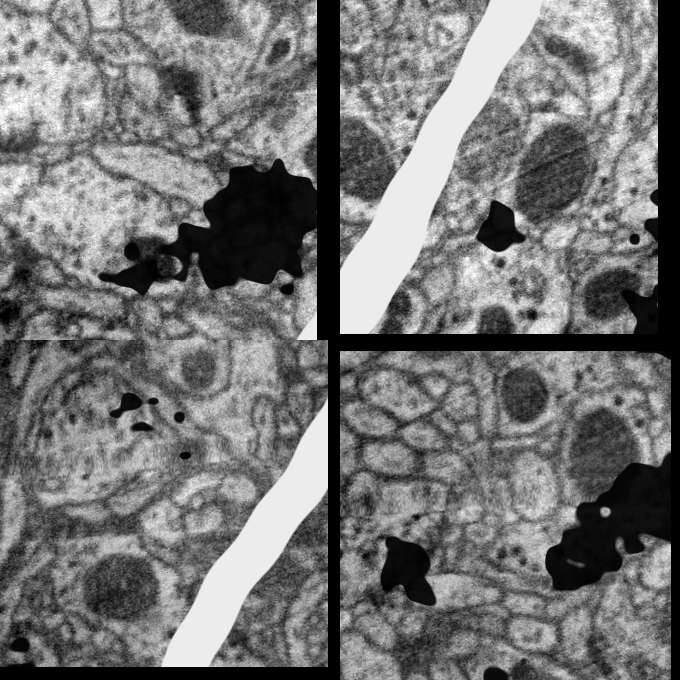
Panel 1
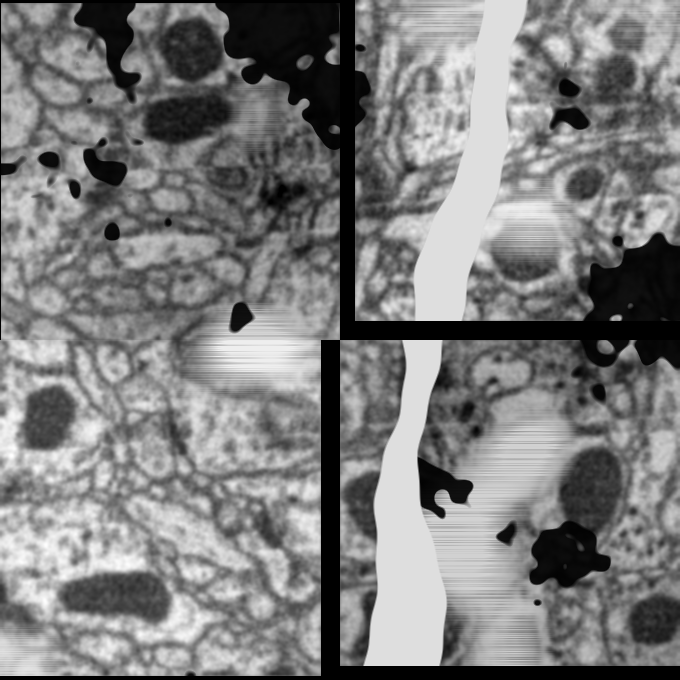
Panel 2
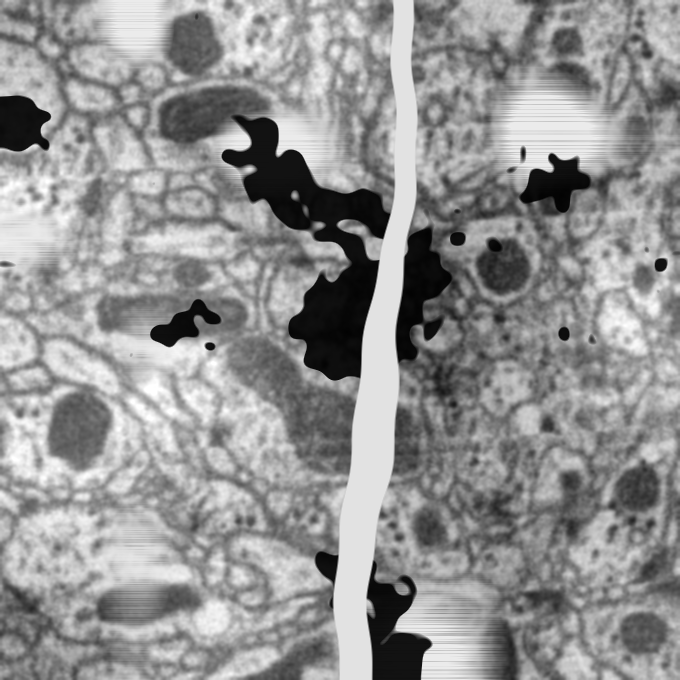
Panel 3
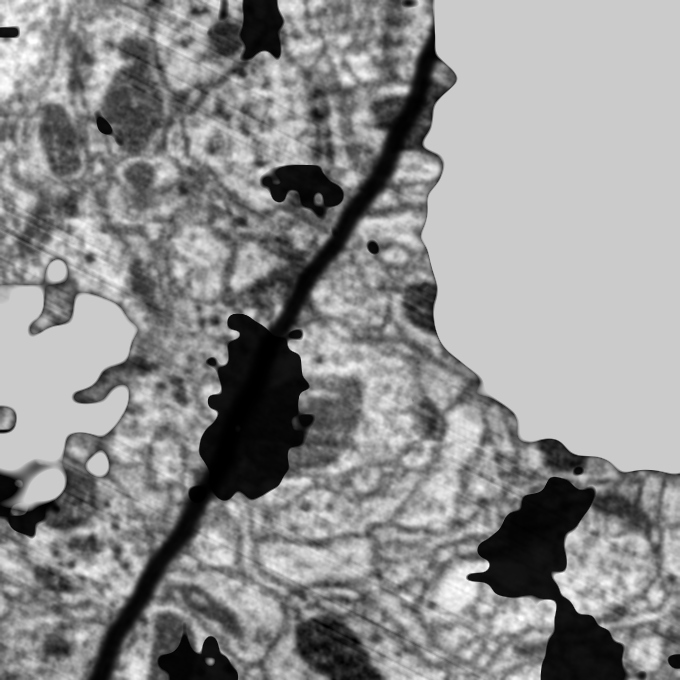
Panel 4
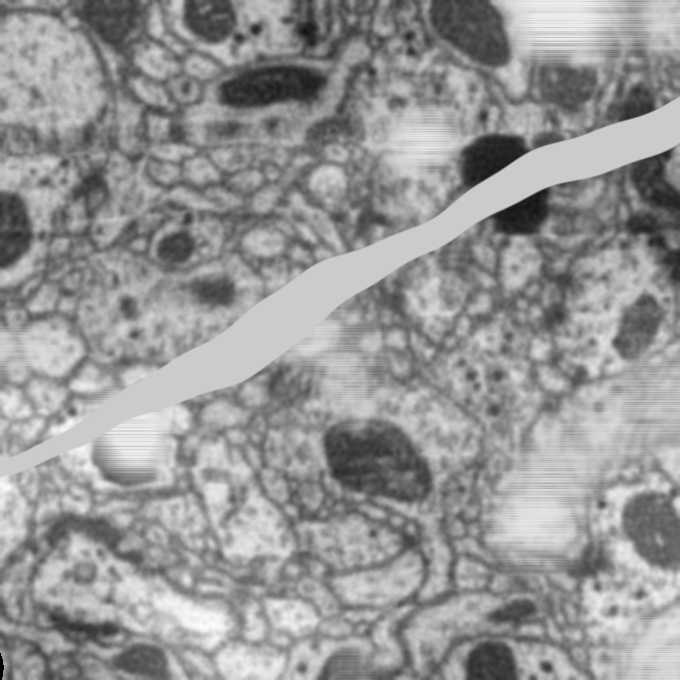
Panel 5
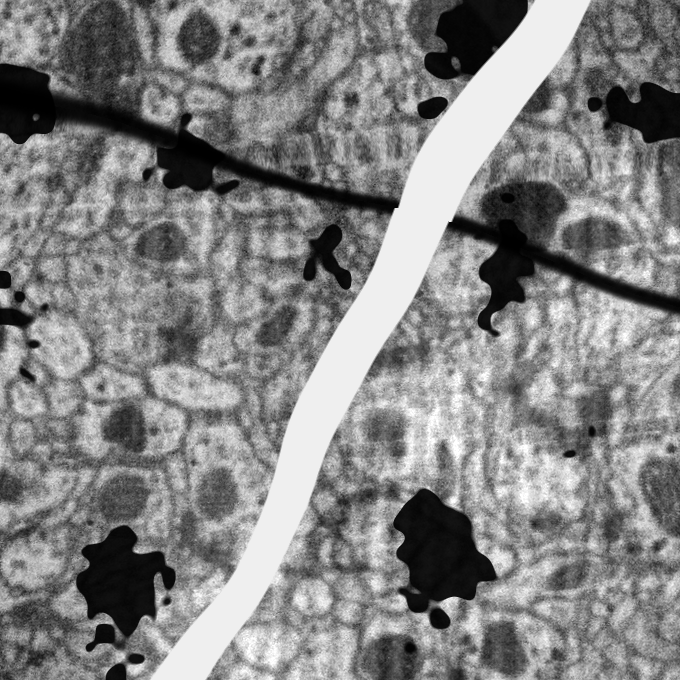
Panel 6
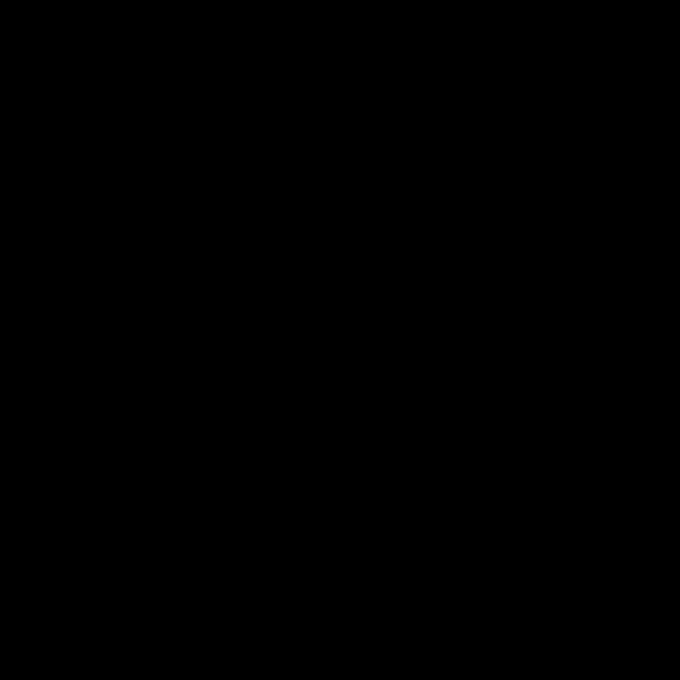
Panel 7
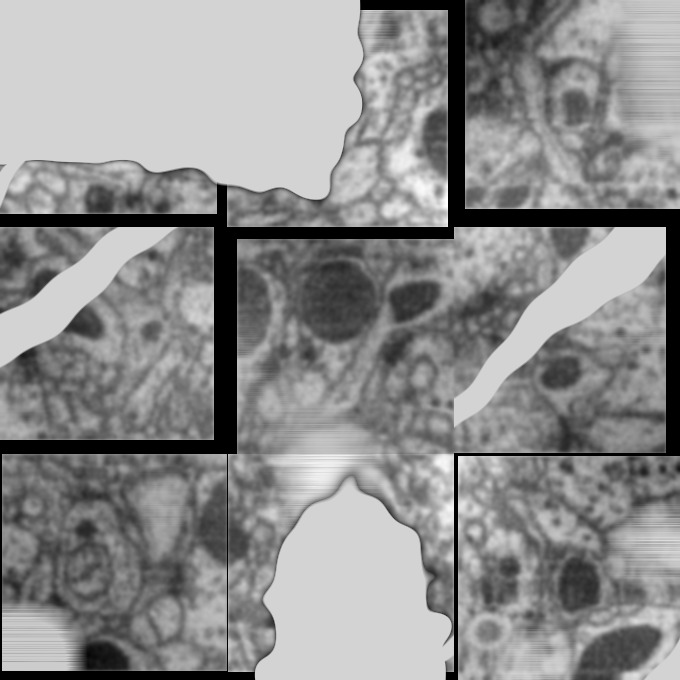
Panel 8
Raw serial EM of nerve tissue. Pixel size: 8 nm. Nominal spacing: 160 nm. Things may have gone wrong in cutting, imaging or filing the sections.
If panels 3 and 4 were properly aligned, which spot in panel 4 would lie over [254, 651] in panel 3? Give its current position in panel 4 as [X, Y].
[394, 645]

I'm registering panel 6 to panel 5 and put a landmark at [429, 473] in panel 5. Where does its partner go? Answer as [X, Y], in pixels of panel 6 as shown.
[447, 456]

